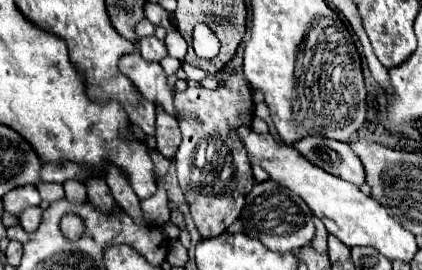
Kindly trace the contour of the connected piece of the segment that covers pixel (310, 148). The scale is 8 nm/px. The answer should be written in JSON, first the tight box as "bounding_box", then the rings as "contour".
{"bounding_box":[294,136,364,186],"contour":[[[308,136],[294,144],[312,164],[356,186],[364,184],[364,166],[346,142],[328,140],[322,136]]]}

